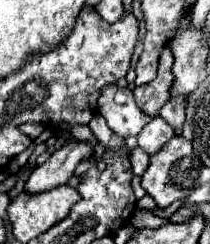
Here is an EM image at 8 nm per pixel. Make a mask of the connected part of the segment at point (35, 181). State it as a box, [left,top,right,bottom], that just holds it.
[25,142,93,194]

